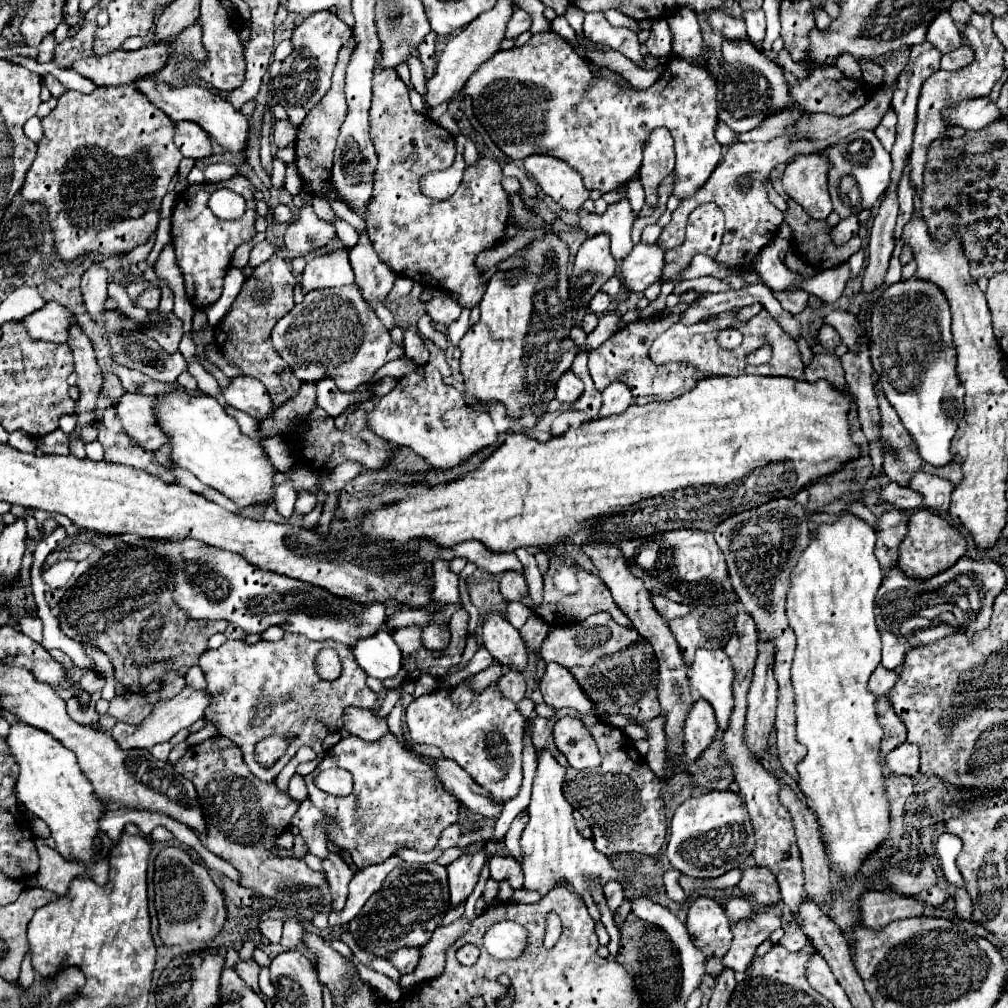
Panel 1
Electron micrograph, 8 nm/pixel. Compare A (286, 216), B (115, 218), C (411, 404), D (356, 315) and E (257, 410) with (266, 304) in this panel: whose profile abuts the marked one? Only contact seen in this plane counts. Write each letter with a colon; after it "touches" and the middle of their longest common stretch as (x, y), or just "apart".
A: apart
B: apart
C: apart
D: touches (277, 350)
E: touches (262, 386)

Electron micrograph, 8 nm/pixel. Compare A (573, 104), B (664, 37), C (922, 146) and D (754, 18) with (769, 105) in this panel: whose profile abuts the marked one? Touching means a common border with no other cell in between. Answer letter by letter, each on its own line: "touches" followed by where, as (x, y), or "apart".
A: touches (716, 98)
B: apart
C: apart
D: touches (754, 43)

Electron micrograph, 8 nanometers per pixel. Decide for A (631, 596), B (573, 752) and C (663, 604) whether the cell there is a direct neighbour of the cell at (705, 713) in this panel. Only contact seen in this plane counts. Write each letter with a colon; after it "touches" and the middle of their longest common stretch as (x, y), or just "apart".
A: touches (684, 725)
B: apart
C: apart

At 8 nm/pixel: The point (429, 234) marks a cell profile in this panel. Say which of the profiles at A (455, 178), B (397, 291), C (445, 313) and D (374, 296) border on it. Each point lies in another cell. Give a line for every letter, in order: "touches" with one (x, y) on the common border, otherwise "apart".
A: touches (443, 168)
B: touches (407, 277)
C: touches (442, 290)
D: touches (378, 255)

